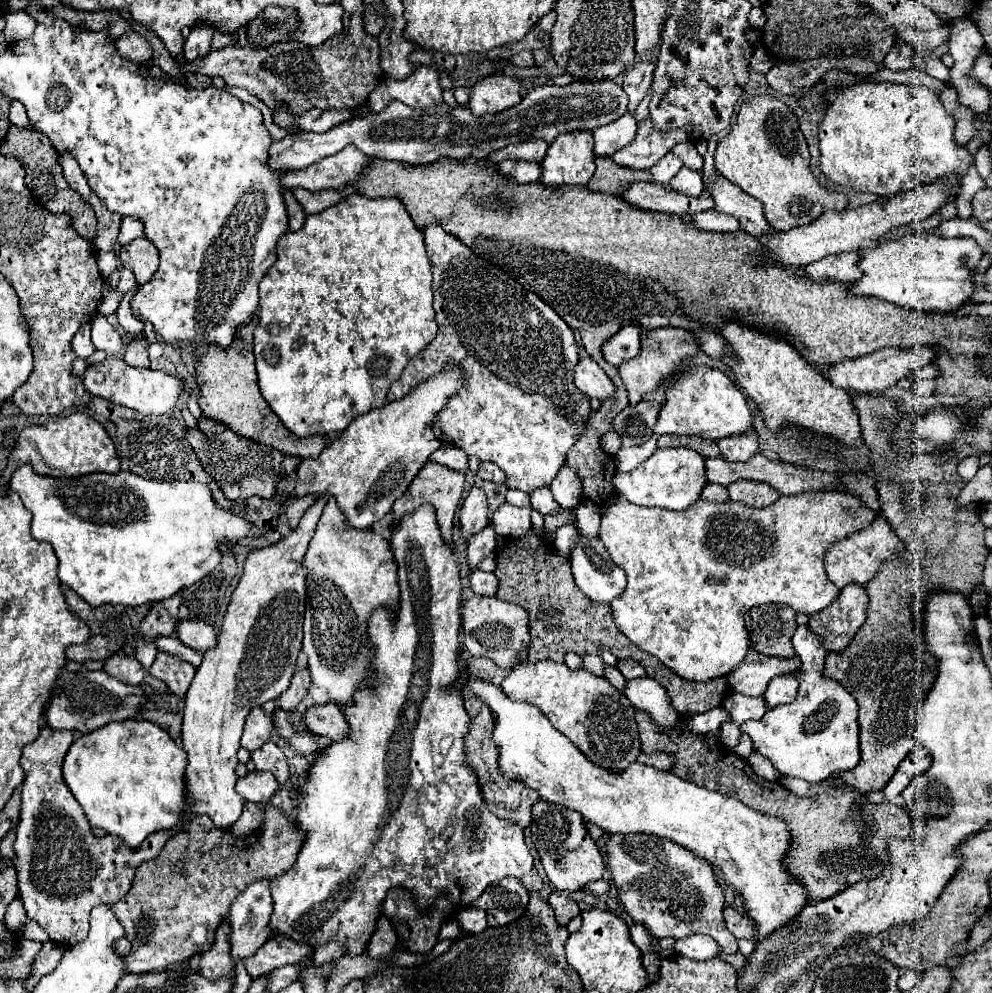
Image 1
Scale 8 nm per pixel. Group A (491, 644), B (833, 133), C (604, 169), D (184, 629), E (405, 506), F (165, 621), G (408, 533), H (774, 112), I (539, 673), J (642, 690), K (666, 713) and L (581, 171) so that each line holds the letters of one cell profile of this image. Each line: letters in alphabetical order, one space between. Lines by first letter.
A
B
C
D
E
F
G
H
I
J K
L

